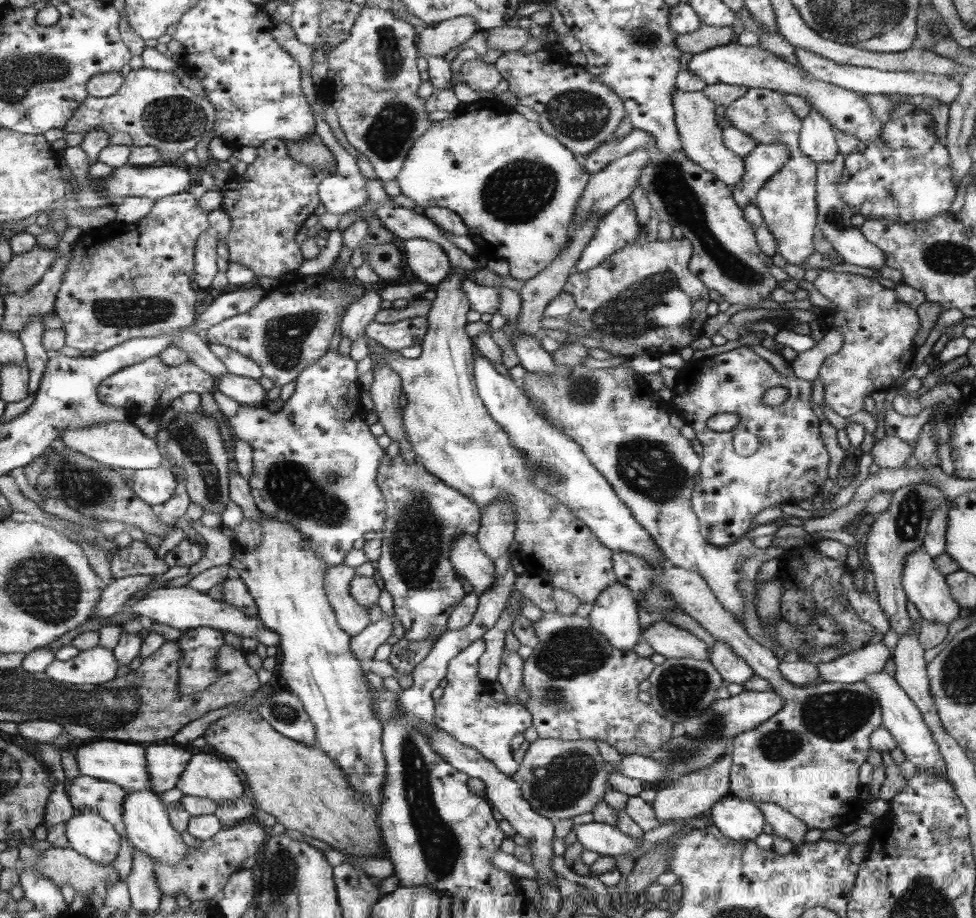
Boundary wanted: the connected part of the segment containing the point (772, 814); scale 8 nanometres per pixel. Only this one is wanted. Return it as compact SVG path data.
M754 800L756 806L767 816L767 821L772 825L773 835L789 840L794 848L800 848L806 843L806 833L809 826L799 818L796 818L791 811L770 802Z

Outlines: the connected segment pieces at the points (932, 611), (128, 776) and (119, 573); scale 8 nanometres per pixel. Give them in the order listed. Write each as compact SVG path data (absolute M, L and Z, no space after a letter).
M923 549L906 556L906 563L902 569L903 590L909 602L920 611L922 620L950 625L960 617L960 606L952 599L951 588L948 587L946 575L936 567L935 559Z
M114 740L81 742L75 752L81 775L113 782L128 792L151 790L151 776L148 772L146 745Z
M133 540L112 556L110 572L114 579L126 576L153 576L165 574L170 566L163 559L158 559L155 551L144 541Z

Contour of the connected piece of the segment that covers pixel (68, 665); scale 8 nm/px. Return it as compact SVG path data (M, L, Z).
M96 647L80 651L70 660L53 659L45 668L50 678L73 685L99 685L116 678L119 664L114 658L113 650Z

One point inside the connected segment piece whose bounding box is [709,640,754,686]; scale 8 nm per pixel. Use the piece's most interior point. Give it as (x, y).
(734, 669)

